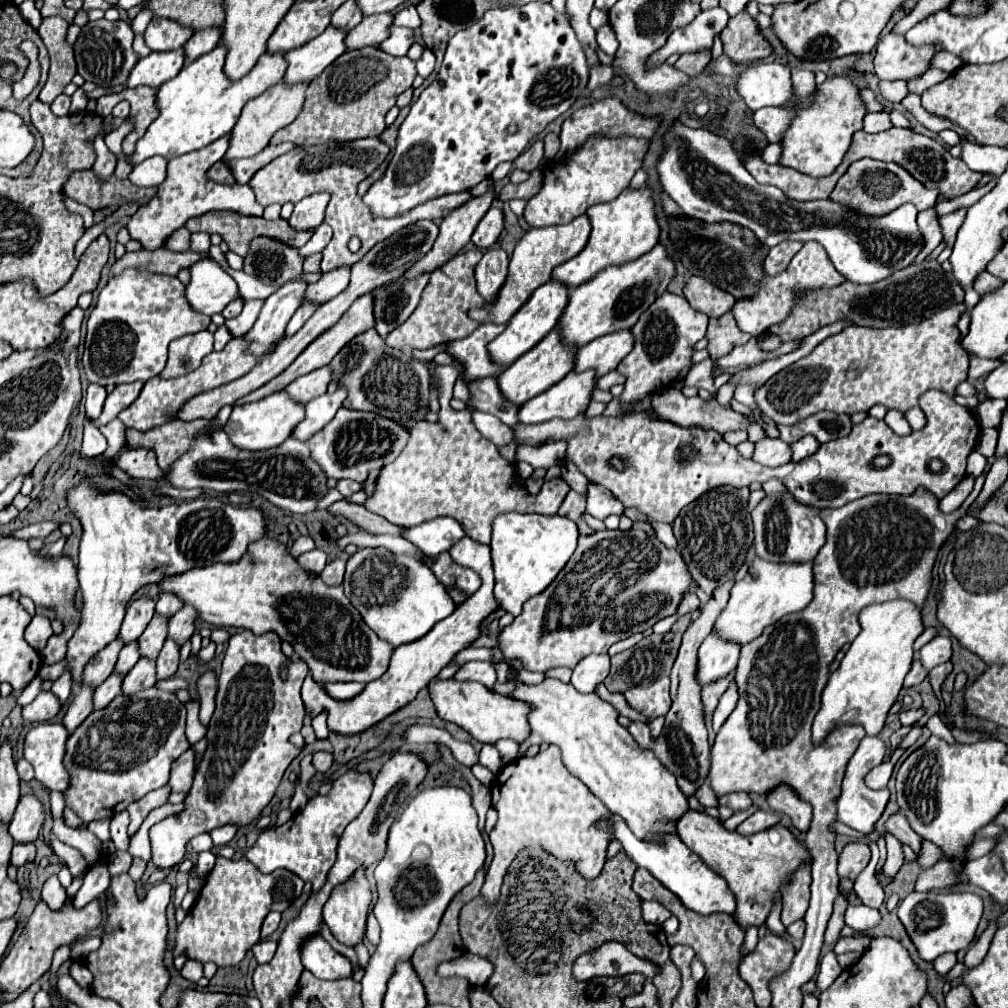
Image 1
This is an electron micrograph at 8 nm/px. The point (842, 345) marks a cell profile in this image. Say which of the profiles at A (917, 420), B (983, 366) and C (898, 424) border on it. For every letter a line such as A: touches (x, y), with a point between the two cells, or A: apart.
A: touches (911, 408)
B: touches (969, 366)
C: touches (897, 410)

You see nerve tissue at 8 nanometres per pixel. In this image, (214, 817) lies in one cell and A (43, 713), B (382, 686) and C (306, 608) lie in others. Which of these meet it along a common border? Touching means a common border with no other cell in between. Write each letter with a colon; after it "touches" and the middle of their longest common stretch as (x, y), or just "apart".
A: apart
B: touches (300, 693)
C: touches (263, 633)

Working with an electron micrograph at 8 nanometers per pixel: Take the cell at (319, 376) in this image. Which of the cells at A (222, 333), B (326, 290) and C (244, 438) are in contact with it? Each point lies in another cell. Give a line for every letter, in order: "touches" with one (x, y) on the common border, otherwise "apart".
A: apart
B: apart
C: touches (292, 399)

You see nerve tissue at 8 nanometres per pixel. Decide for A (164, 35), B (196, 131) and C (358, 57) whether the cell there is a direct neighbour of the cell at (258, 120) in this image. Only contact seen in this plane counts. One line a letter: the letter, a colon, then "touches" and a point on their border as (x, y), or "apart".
A: apart
B: touches (250, 100)
C: touches (294, 119)

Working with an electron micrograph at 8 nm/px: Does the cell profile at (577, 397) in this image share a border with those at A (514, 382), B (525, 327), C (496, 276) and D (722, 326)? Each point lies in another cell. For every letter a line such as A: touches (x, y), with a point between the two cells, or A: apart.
A: touches (544, 390)
B: apart
C: apart
D: apart

